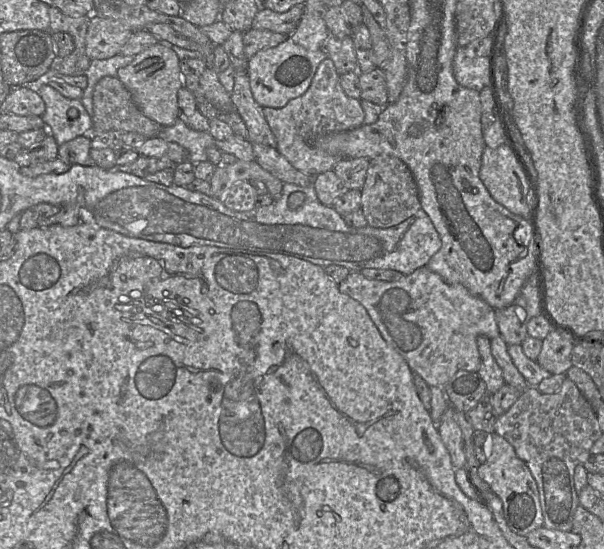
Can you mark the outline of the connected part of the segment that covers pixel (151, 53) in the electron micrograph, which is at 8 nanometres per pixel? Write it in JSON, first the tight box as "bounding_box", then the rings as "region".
{"bounding_box":[117,42,183,127],"region":[[[158,42],[134,56],[129,65],[117,72],[117,77],[130,92],[139,110],[161,127],[172,126],[180,113],[177,95],[183,79],[179,63],[180,59],[171,46]]]}

